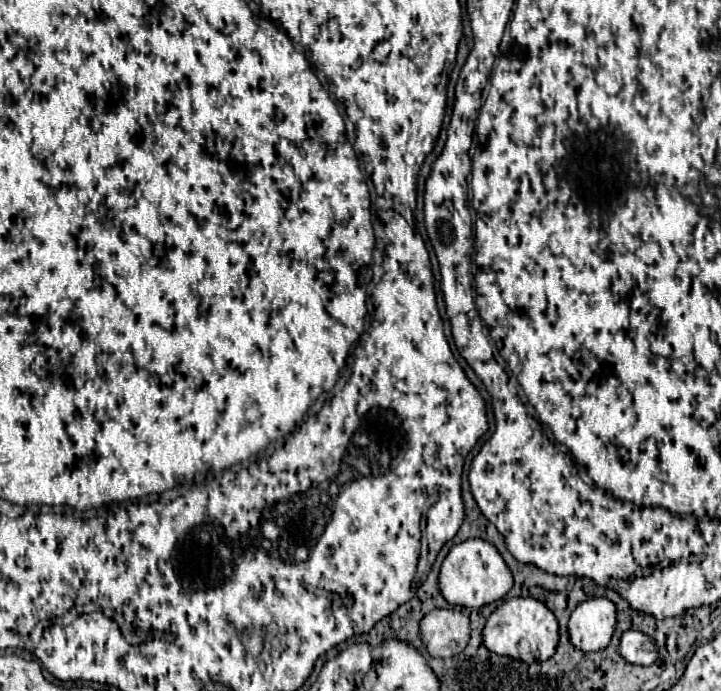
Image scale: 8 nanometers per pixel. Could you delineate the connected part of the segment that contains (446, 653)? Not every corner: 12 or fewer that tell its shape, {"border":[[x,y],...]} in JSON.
{"border":[[434,609],[420,631],[432,657],[452,657],[470,641],[470,619]]}

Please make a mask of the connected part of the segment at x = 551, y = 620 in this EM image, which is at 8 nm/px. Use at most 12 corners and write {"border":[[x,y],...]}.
{"border":[[538,599],[504,601],[486,621],[490,651],[526,663],[558,645],[556,615]]}

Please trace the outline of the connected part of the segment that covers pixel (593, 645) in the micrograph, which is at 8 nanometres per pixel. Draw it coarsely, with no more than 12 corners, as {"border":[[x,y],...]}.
{"border":[[606,597],[574,609],[568,627],[574,647],[606,649],[616,605]]}

